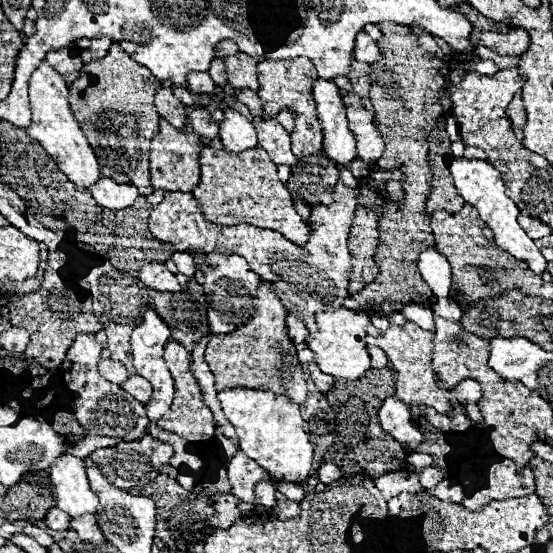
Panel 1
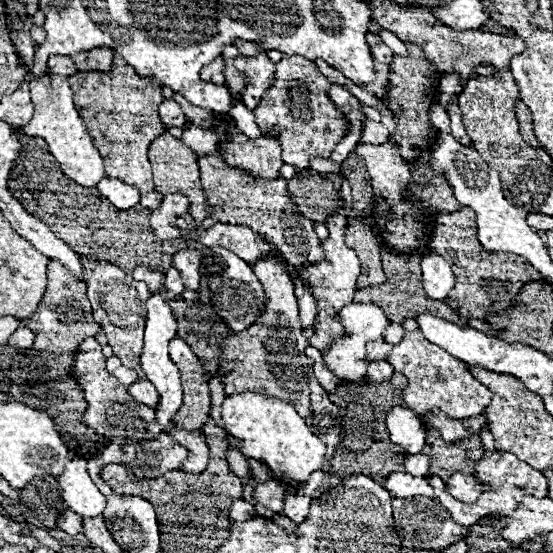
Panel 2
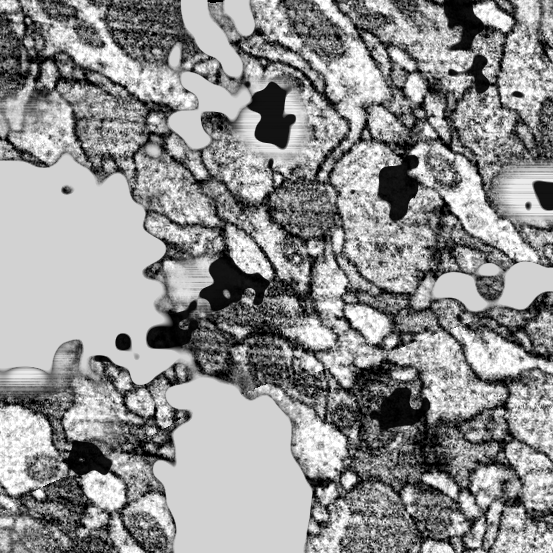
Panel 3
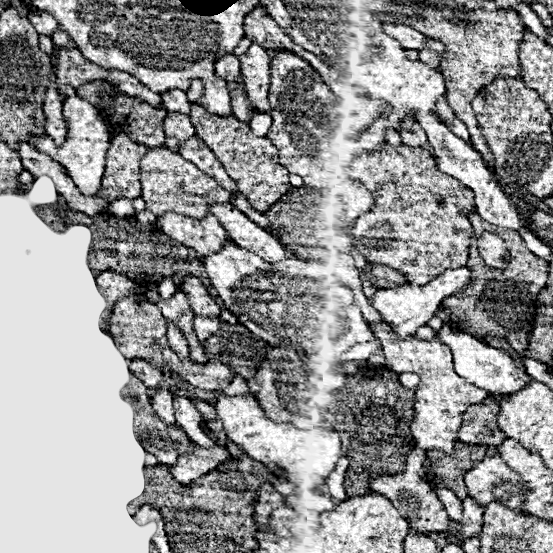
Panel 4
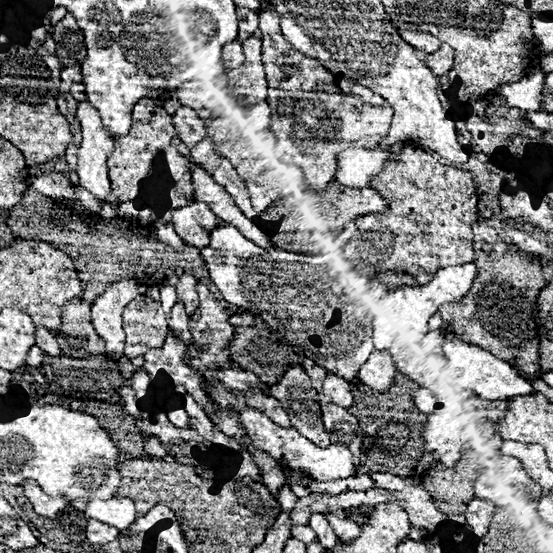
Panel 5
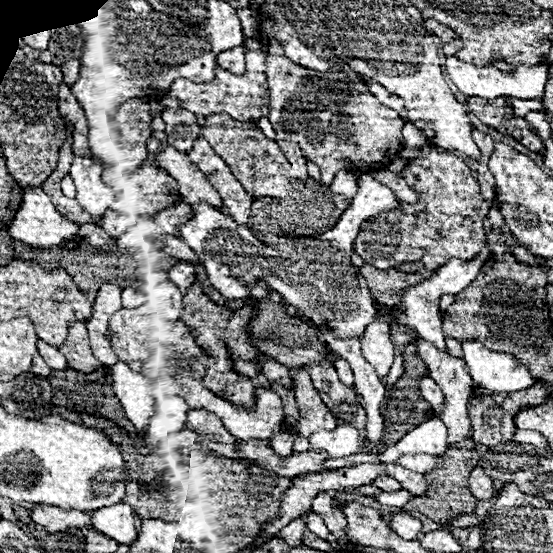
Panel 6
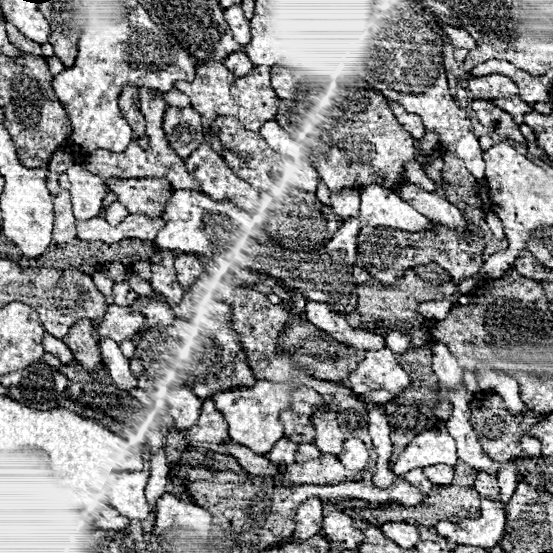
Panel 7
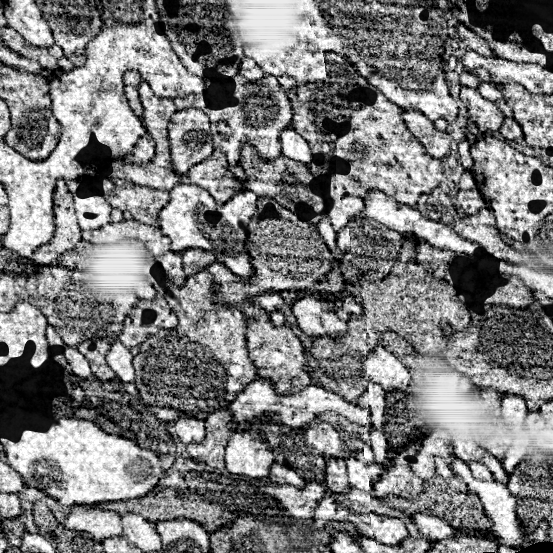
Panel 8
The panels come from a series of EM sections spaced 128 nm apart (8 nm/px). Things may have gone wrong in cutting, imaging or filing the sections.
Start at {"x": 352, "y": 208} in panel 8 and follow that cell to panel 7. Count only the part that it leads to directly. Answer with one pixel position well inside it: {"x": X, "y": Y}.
{"x": 346, "y": 204}

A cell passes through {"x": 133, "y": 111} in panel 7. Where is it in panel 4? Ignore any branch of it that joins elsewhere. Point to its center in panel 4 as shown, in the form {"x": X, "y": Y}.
{"x": 122, "y": 181}

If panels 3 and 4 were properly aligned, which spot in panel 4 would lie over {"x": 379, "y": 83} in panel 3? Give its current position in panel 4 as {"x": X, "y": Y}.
{"x": 393, "y": 71}

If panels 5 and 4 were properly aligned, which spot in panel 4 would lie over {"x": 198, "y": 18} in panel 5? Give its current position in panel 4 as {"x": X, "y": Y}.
{"x": 203, "y": 28}

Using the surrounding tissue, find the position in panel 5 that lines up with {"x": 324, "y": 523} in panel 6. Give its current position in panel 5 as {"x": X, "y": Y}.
{"x": 326, "y": 546}

